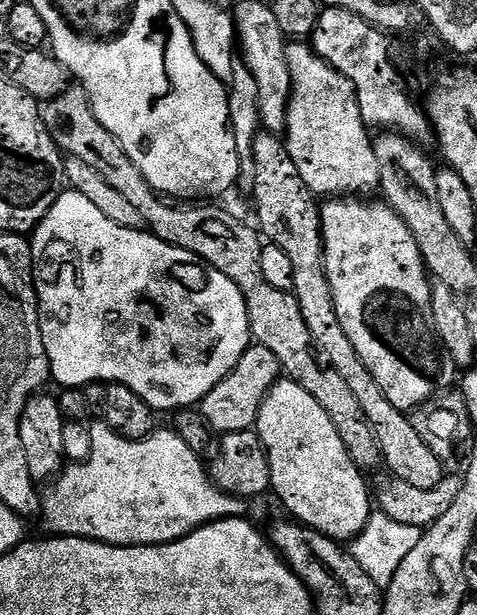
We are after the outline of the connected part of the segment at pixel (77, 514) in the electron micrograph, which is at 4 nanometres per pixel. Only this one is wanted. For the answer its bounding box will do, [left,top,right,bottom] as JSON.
[41,421,248,547]

